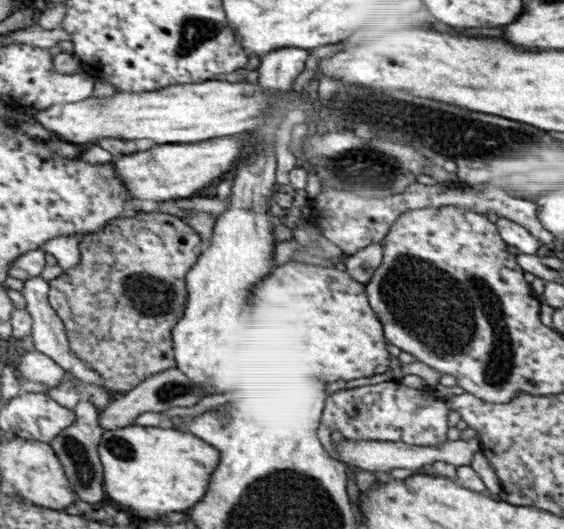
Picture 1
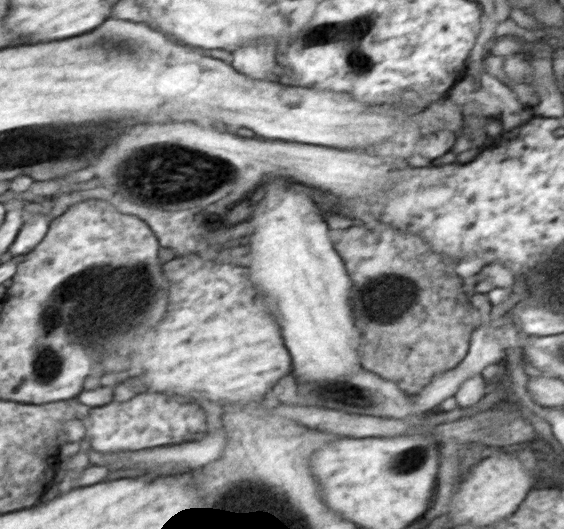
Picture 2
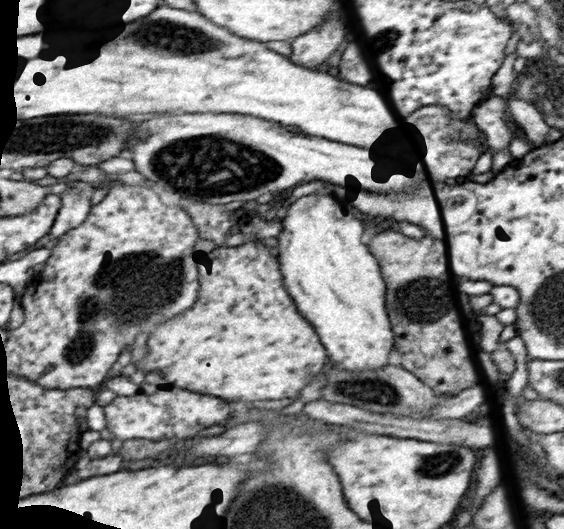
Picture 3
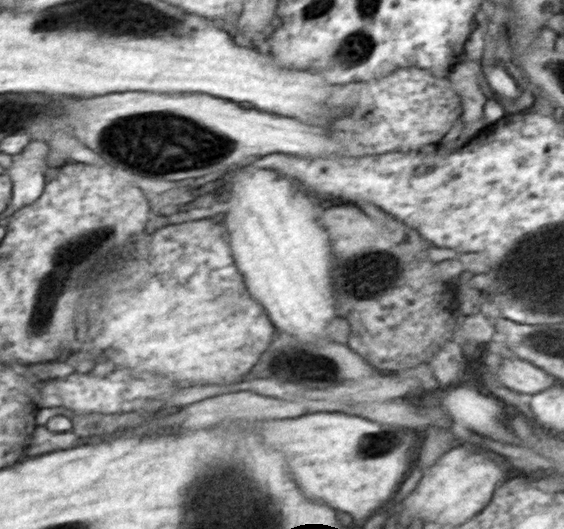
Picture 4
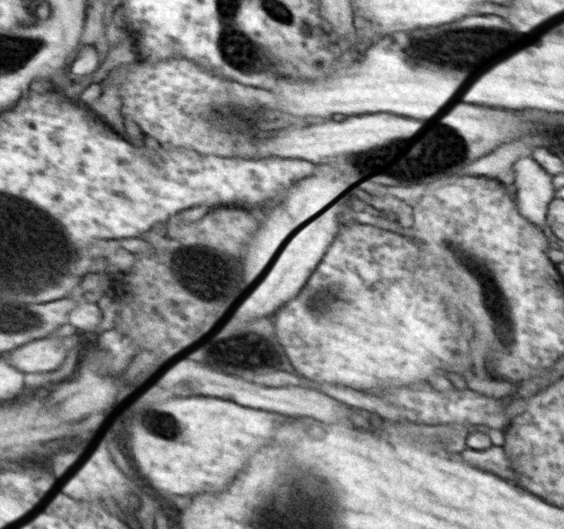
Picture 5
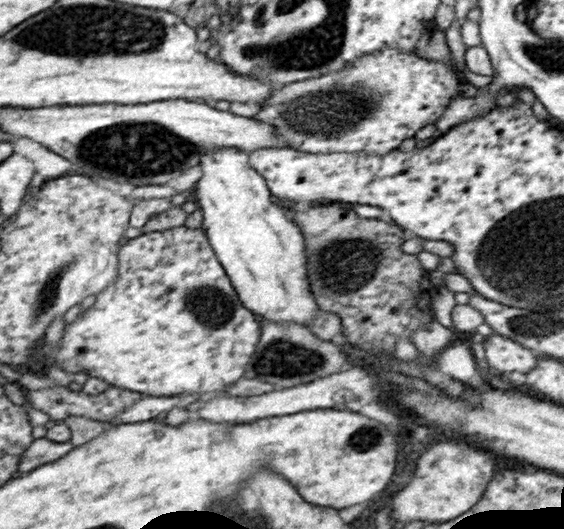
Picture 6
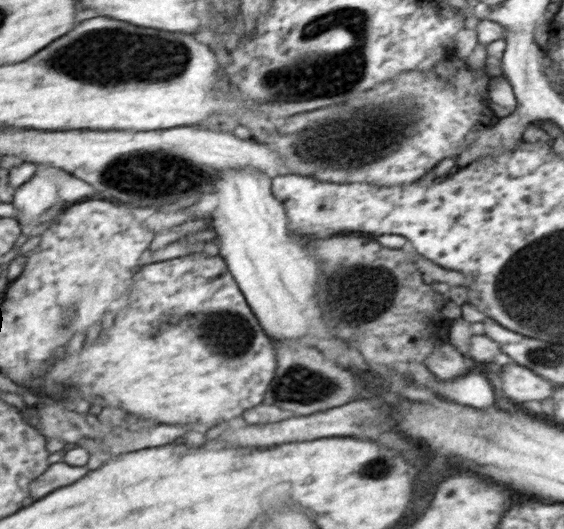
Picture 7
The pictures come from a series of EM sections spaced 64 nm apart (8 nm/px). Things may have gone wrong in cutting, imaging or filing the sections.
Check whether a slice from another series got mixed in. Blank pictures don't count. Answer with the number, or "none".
none

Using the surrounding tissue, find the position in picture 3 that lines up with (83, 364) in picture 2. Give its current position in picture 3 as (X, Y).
(112, 352)

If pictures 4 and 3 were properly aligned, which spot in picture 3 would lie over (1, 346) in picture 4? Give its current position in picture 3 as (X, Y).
(42, 369)

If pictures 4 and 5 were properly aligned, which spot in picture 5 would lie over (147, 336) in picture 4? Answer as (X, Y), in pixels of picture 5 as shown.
(397, 341)

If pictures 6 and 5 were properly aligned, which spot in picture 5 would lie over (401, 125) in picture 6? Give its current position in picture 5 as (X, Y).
(161, 128)

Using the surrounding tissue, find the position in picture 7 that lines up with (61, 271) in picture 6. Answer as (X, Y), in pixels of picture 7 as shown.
(81, 295)

